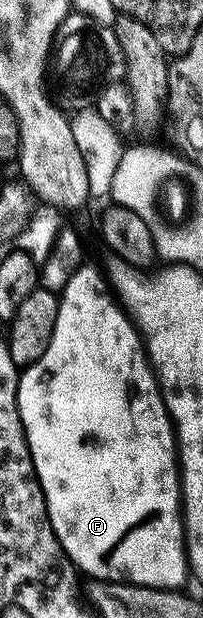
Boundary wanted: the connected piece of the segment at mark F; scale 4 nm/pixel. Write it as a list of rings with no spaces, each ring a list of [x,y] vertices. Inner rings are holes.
[[[88,261],[81,263],[59,292],[55,333],[51,333],[51,345],[47,345],[47,353],[43,353],[39,361],[20,372],[17,380],[17,408],[23,421],[25,440],[29,443],[29,456],[33,458],[33,468],[43,489],[49,520],[67,559],[69,555],[70,561],[89,579],[104,579],[107,583],[131,583],[134,587],[180,588],[180,583],[185,579],[185,571],[187,575],[187,552],[177,432],[165,407],[161,385],[157,381],[140,330],[127,314],[126,308],[115,298],[106,272],[92,267]]]

